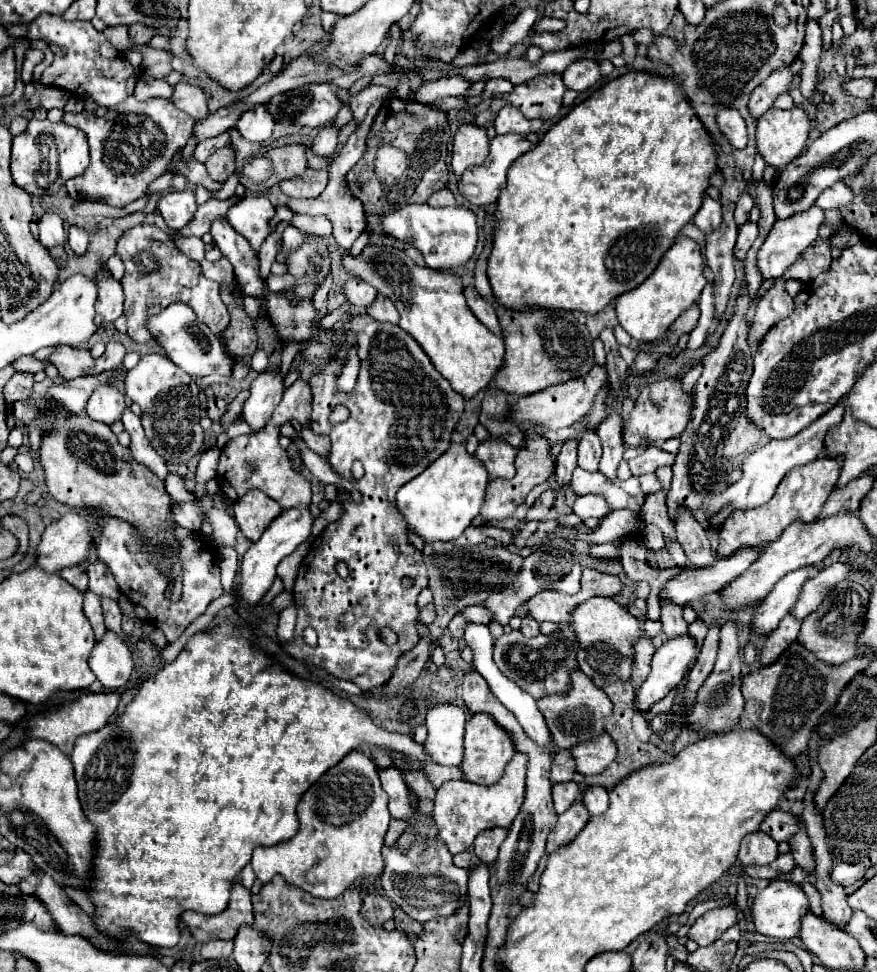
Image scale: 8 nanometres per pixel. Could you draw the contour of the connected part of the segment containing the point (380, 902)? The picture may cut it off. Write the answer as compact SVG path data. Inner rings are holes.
M366 895L360 915L370 923L370 925L384 925L386 921L394 919L394 907L392 903L382 897L382 895Z

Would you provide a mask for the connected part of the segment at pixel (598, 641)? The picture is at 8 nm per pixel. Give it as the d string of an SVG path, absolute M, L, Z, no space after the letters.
M592 597L576 607L572 613L572 625L580 643L578 667L584 671L598 687L616 681L628 681L632 673L632 645L644 635L640 619L634 617L626 607L618 605L612 597Z

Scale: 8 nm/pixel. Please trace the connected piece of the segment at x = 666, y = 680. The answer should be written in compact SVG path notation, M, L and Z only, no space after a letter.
M690 633L672 637L662 643L662 647L654 653L650 675L636 691L636 707L640 711L648 711L656 701L676 689L676 685L688 675L688 667L696 655L696 637L692 637Z

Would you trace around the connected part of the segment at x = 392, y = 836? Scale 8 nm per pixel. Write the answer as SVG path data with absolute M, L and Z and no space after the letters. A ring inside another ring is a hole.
M390 821L390 829L388 829L388 833L386 833L386 843L384 845L394 845L396 843L396 839L404 833L404 827L406 827L408 823L406 821Z

